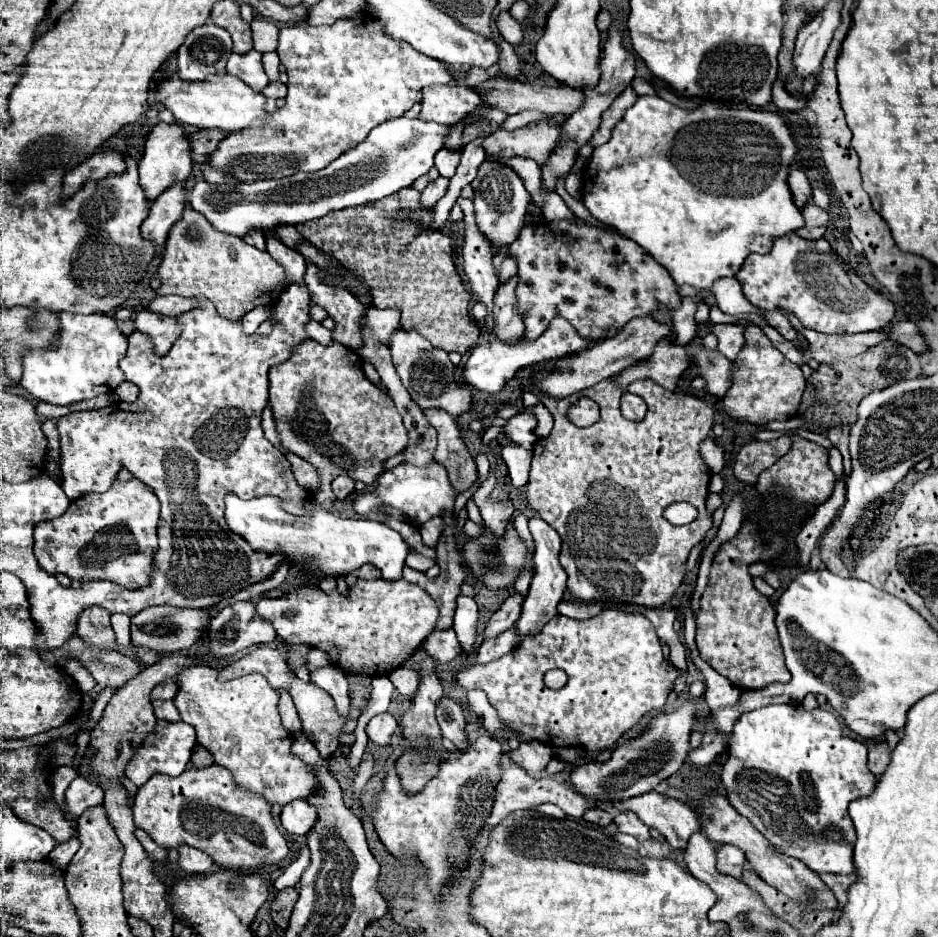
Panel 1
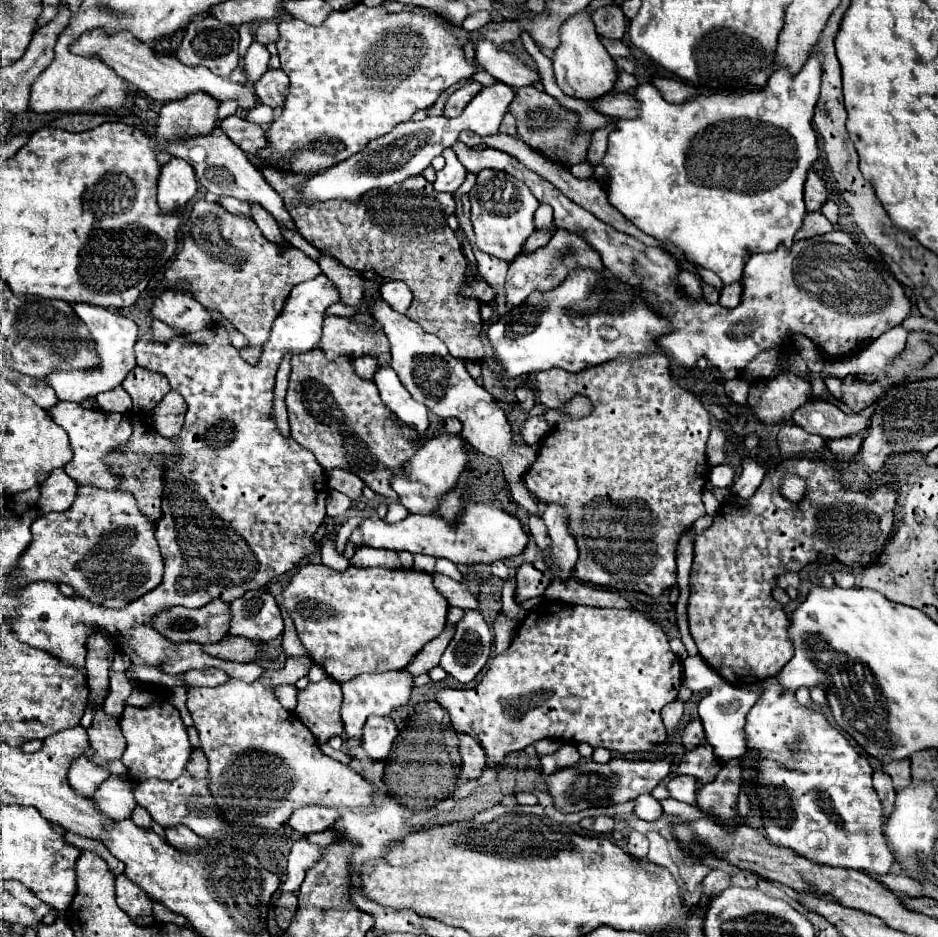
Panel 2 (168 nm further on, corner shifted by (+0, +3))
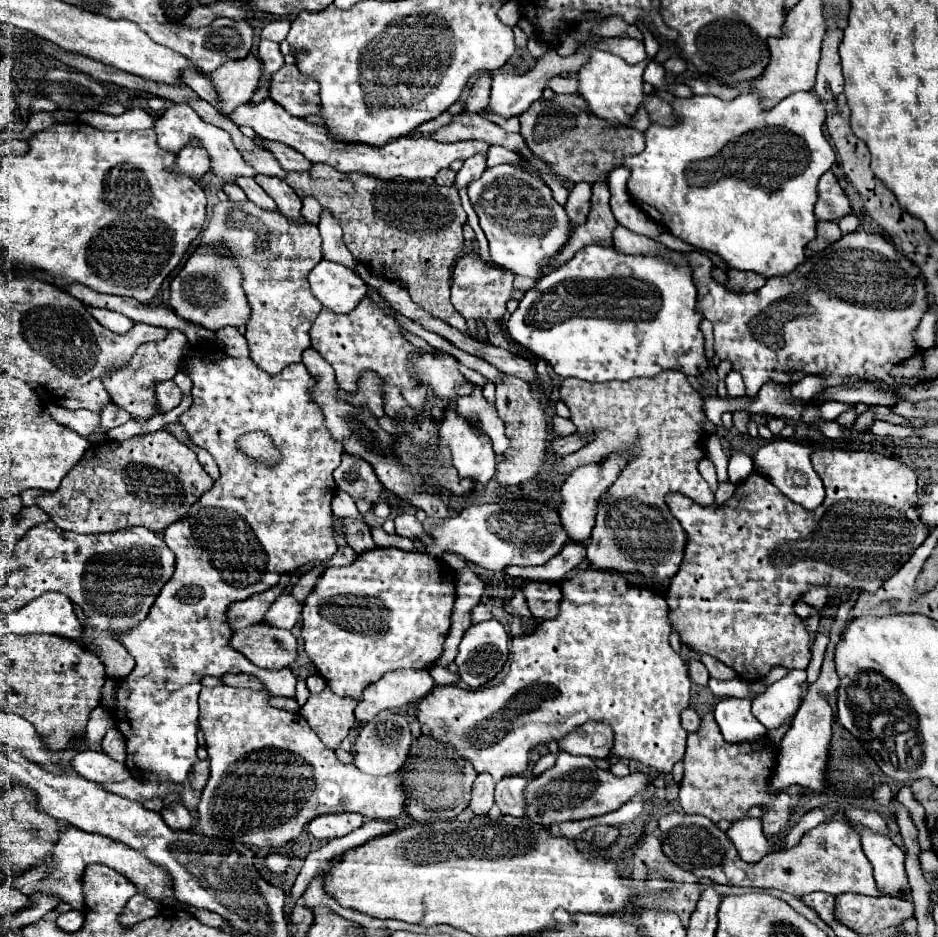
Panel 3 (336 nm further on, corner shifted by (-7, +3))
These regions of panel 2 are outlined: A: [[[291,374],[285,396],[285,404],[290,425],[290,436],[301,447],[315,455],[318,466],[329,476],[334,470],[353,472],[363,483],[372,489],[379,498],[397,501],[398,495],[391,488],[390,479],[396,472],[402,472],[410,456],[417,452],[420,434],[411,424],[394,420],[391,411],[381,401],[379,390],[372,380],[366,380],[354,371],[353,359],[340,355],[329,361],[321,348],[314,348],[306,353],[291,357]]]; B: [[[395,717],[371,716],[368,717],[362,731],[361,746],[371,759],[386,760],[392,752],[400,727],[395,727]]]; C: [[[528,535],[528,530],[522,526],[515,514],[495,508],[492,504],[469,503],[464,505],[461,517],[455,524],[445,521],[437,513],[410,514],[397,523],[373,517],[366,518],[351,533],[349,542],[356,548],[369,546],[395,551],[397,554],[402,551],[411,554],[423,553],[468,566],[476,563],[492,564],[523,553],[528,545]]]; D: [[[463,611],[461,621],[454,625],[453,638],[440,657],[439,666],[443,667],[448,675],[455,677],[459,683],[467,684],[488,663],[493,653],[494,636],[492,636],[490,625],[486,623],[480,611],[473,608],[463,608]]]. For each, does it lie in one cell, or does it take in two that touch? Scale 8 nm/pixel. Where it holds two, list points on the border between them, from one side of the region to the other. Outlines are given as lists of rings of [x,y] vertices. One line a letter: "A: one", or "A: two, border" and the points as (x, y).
A: one
B: one
C: one
D: one

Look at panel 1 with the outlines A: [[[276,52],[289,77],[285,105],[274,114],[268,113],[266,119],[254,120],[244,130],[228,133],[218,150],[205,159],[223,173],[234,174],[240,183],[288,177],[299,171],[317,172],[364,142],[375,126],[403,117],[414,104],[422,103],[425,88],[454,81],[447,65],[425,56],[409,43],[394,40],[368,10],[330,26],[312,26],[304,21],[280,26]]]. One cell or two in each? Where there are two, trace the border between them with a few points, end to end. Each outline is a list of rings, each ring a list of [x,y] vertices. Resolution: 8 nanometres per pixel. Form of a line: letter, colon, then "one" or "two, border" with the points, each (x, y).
A: one

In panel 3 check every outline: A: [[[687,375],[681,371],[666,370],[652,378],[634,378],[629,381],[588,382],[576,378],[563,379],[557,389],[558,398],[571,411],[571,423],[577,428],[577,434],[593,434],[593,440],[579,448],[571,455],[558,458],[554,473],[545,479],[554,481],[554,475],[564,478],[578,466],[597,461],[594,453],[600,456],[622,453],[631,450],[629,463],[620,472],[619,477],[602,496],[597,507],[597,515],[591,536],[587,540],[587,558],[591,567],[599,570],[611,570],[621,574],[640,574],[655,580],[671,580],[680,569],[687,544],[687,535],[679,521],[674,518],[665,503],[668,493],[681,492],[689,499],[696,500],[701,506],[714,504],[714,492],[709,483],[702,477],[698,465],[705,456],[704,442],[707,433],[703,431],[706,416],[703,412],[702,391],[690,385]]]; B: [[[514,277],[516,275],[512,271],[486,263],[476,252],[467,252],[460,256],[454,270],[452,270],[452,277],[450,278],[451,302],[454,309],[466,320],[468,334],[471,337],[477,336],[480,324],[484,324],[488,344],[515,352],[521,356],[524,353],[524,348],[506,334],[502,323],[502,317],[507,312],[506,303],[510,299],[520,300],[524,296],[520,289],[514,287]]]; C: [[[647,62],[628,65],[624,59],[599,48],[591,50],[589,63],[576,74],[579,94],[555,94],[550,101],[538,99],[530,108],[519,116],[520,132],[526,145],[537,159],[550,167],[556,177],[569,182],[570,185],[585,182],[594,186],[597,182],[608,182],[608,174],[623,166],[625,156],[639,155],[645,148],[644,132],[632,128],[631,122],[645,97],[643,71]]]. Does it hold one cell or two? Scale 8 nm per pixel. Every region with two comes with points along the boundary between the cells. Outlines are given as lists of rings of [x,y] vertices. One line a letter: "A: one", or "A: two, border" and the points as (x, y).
A: one
B: one
C: two, border (579, 94), (587, 103), (588, 108), (611, 126), (630, 126)

